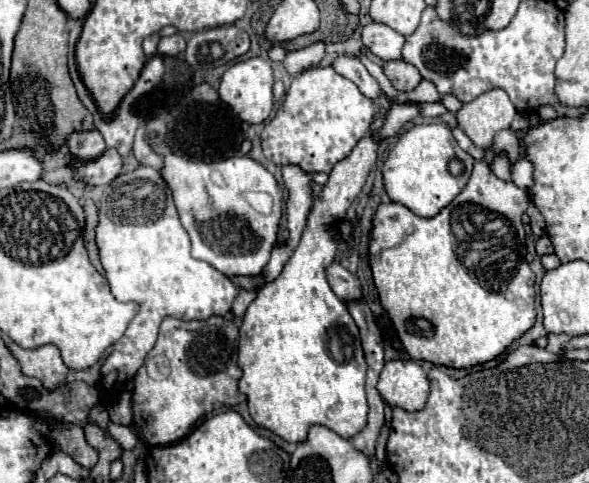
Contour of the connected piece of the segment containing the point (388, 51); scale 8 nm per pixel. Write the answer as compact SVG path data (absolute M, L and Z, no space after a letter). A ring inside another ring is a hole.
M374 21L364 25L362 27L362 41L368 47L368 51L372 51L382 61L402 59L400 49L404 45L404 37L400 33L396 33L394 29L390 29L388 25L374 23Z

